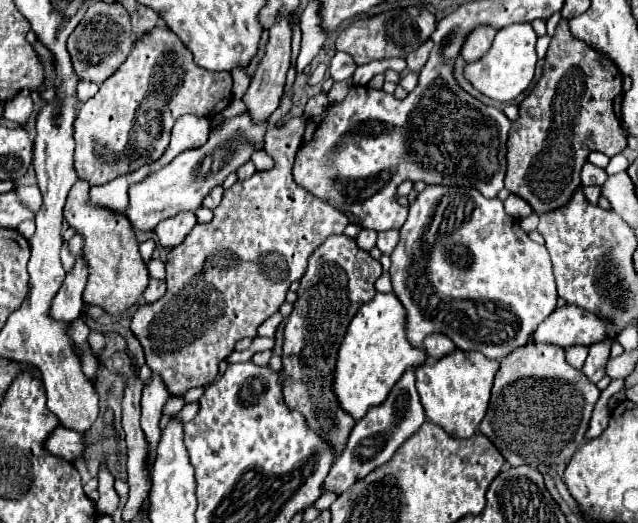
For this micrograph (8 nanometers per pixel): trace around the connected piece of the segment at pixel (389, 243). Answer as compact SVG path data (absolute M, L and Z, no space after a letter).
M399 230L379 232L379 238L377 238L377 248L379 248L383 254L391 254L391 250L397 246L397 242L399 242Z

